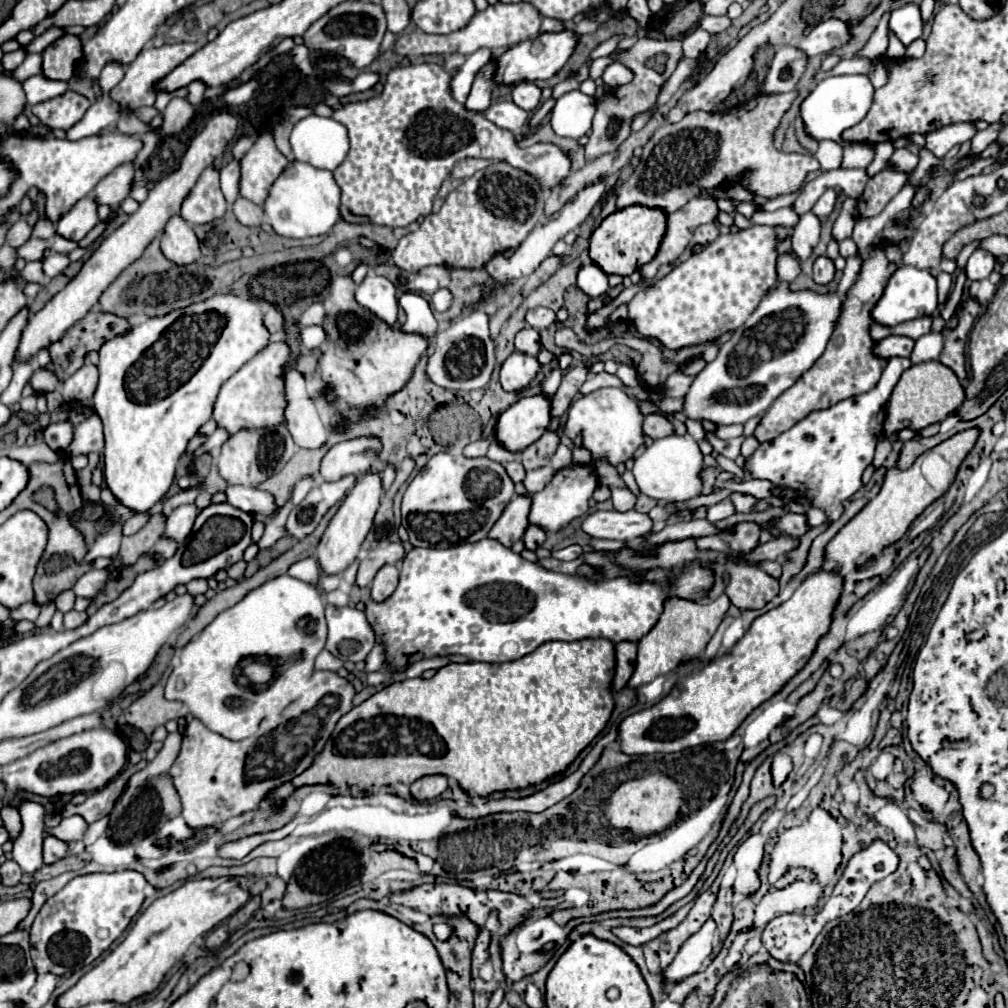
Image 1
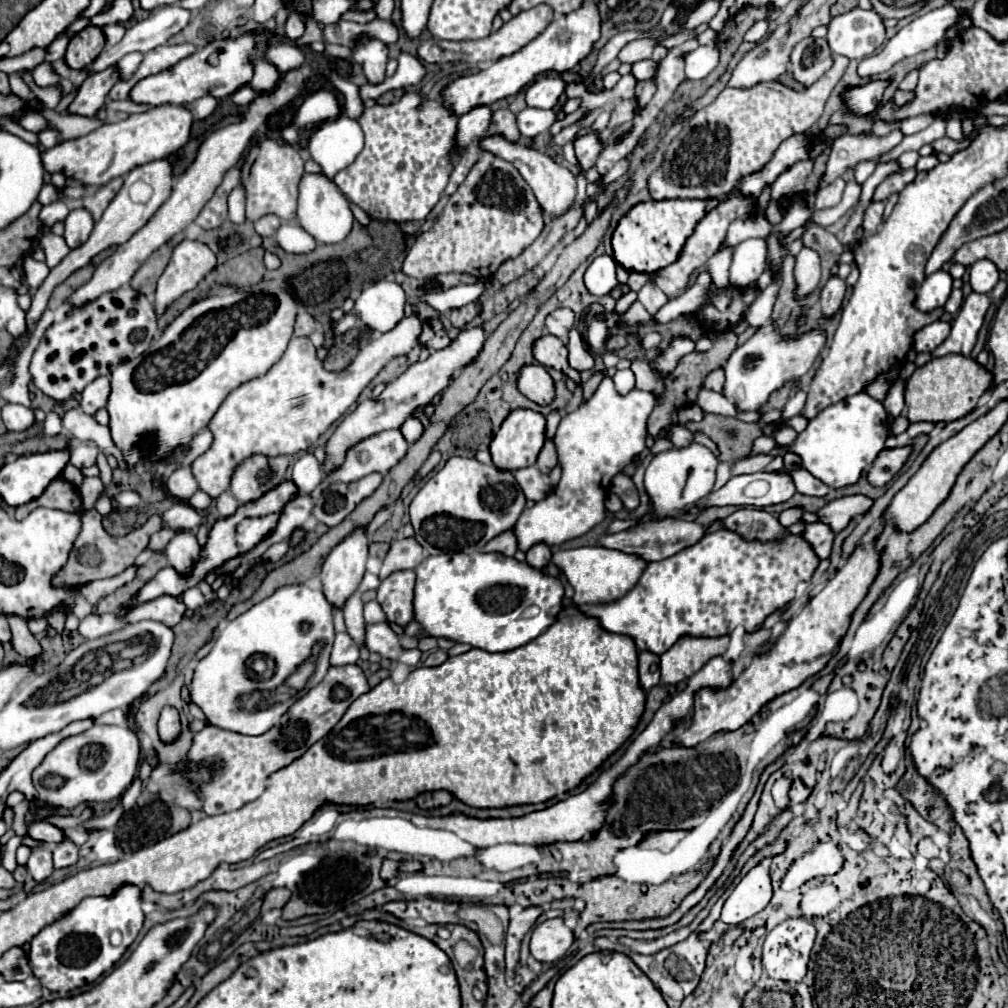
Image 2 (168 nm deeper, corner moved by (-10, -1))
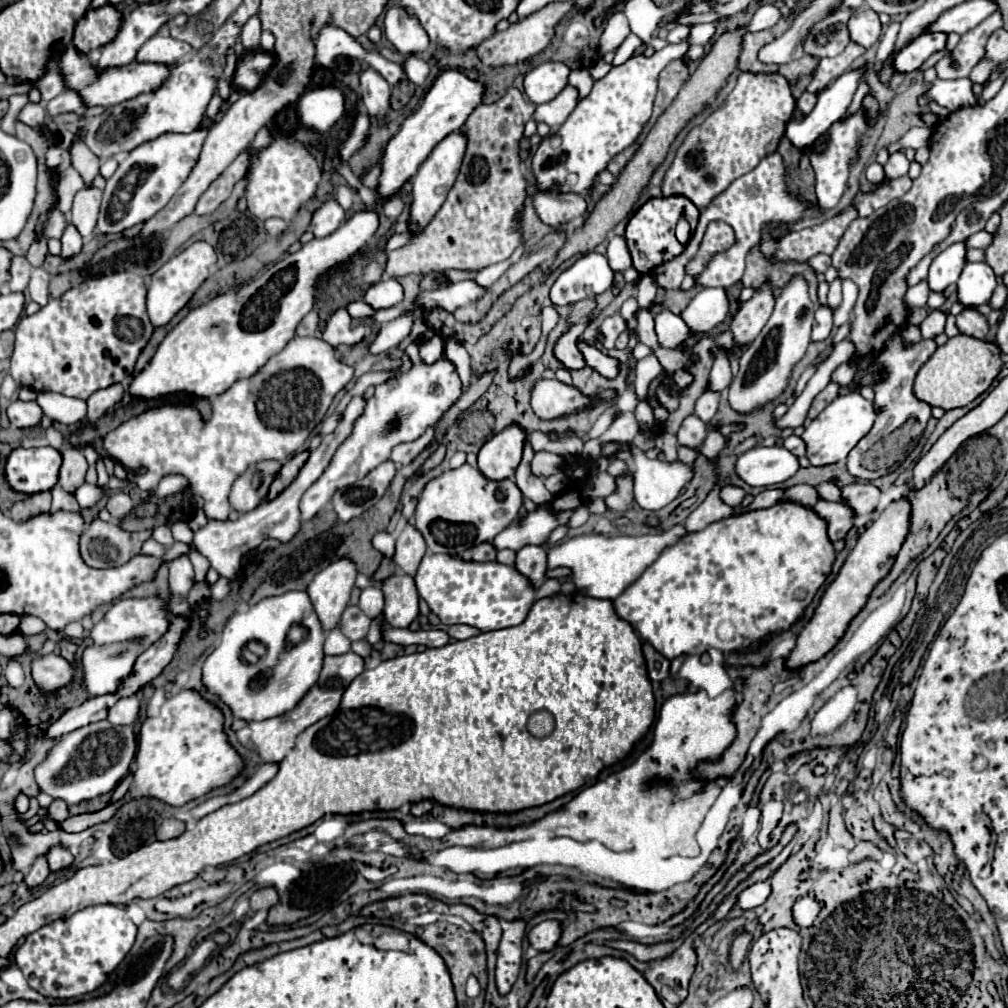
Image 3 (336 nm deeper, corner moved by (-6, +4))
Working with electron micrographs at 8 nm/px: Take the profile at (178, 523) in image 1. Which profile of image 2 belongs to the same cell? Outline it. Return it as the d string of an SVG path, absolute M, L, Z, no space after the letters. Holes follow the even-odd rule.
M180 532L168 542L164 554L166 554L170 566L174 570L178 570L178 574L190 574L190 566L194 566L194 562L198 562L200 546L192 532Z

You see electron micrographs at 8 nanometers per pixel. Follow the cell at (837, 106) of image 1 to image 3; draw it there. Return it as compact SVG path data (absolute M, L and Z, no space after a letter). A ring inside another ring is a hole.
M924 33L910 41L904 49L894 55L892 67L896 73L912 73L916 71L932 53L942 51L946 47L944 33Z

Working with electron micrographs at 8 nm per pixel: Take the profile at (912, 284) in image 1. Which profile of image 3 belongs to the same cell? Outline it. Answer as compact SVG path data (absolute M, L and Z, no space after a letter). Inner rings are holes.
M958 243L958 245L950 245L932 261L928 273L930 291L944 291L948 285L958 281L960 271L966 263L964 255L966 255L966 247L964 243Z

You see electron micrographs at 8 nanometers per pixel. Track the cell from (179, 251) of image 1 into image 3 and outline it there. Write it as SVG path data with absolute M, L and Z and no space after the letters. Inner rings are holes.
M196 241L190 247L186 247L184 251L180 251L178 255L174 255L170 261L166 261L152 275L150 289L148 289L148 317L154 327L166 325L190 301L192 293L210 275L210 269L214 263L216 263L216 253L212 245L208 245L206 241Z

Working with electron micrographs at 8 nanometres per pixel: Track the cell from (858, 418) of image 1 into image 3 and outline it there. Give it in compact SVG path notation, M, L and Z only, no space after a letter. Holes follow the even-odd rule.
M848 393L836 397L802 433L802 441L806 443L806 457L810 459L810 465L824 467L838 461L846 461L848 453L858 445L858 441L870 433L874 419L876 419L874 403L866 401L860 393Z

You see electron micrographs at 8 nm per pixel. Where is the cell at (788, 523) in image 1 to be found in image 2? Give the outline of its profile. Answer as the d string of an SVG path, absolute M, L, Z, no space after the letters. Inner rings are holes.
M854 494L854 496L842 496L838 500L828 502L822 510L818 510L818 516L822 522L826 522L828 526L832 526L834 532L844 530L852 518L866 514L872 506L872 498L862 496L862 494Z

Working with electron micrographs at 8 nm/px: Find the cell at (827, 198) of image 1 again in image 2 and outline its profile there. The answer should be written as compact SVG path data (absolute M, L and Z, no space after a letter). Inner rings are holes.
M836 178L834 182L830 182L824 188L818 188L814 208L816 210L822 210L822 208L834 208L834 206L838 206L840 200L842 200L844 188L846 188L846 182L842 178Z

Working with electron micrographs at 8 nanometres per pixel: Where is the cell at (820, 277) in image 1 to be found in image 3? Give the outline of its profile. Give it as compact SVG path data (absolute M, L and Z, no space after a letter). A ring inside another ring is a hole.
M820 305L814 315L814 327L812 327L812 339L822 341L828 339L832 331L832 309L828 305Z

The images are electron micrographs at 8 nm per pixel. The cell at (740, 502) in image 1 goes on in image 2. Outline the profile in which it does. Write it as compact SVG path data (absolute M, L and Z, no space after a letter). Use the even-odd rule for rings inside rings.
M754 472L732 476L720 490L710 492L706 498L696 502L698 508L704 506L754 506L764 508L770 504L786 502L796 492L792 476L784 472Z

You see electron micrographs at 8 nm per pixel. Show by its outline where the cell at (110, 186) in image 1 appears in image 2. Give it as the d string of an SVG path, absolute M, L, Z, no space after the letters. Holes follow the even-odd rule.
M114 178L110 180L106 186L98 186L98 190L90 190L84 200L82 200L82 206L92 214L94 222L98 222L98 218L104 214L106 206L112 202L114 194L120 190L124 178Z

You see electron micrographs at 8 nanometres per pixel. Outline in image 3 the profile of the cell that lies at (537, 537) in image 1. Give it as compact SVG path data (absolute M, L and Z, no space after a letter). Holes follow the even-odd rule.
M524 545L516 555L514 567L526 575L534 587L540 587L546 575L546 549L540 545Z

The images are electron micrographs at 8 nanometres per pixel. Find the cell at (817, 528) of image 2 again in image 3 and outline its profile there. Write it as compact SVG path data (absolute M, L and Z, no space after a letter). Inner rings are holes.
M820 499L814 505L814 511L820 519L826 521L828 539L832 543L844 539L846 533L850 531L850 527L854 525L854 513L850 513L850 509L846 509L846 505L842 505L842 503L830 503L830 501Z

